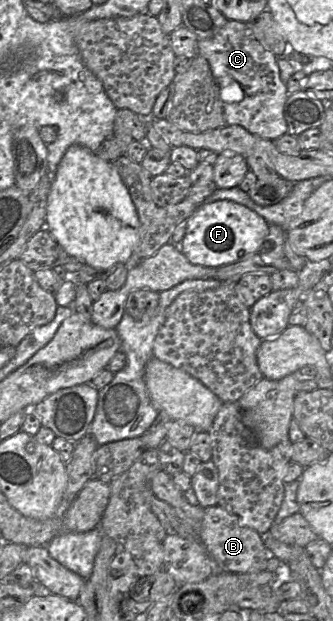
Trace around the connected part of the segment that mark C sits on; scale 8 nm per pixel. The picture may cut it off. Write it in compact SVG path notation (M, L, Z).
M228 20L213 38L198 41L198 54L207 59L219 85L228 125L242 126L269 140L287 134L284 105L288 92L280 78L278 57L256 39L249 22Z

